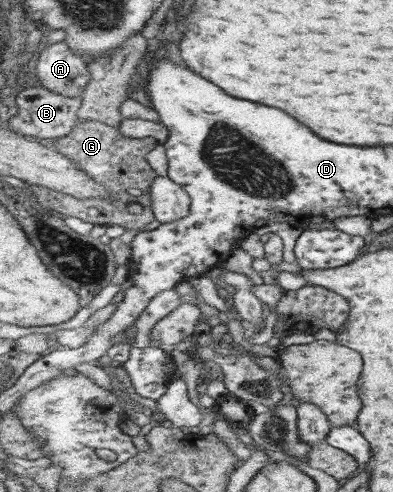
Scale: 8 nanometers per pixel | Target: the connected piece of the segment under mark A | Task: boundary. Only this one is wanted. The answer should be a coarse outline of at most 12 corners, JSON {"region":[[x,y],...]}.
{"region":[[64,40],[40,47],[36,78],[83,97],[92,73]]}

